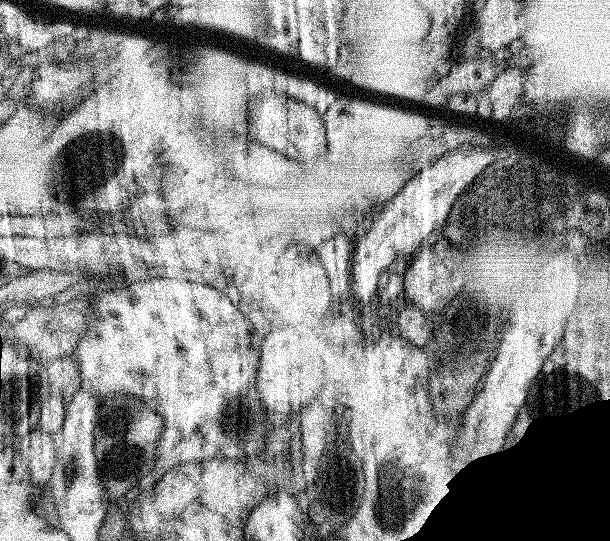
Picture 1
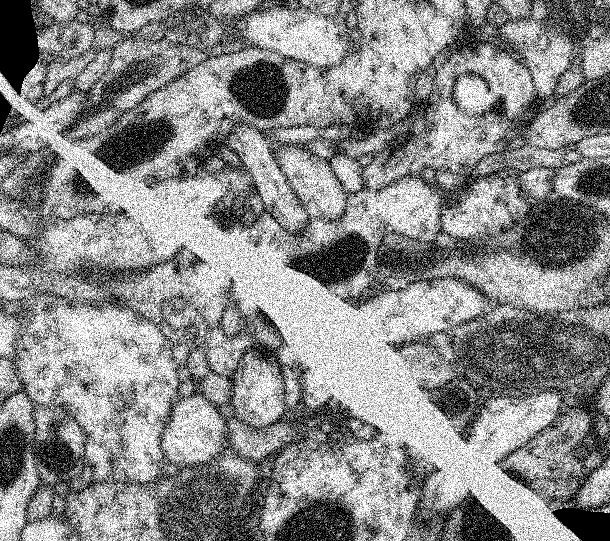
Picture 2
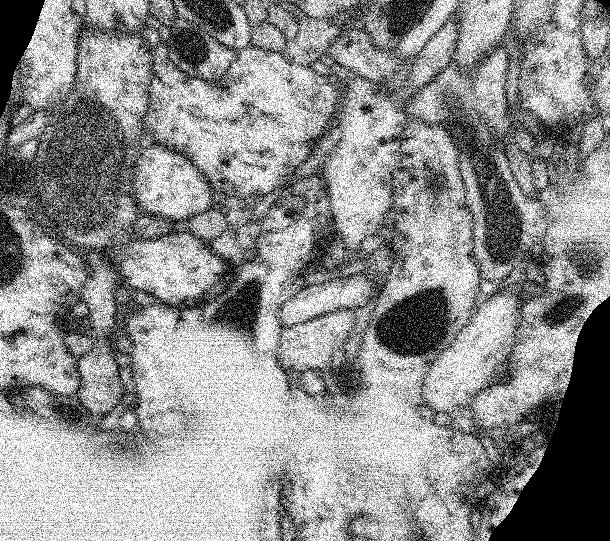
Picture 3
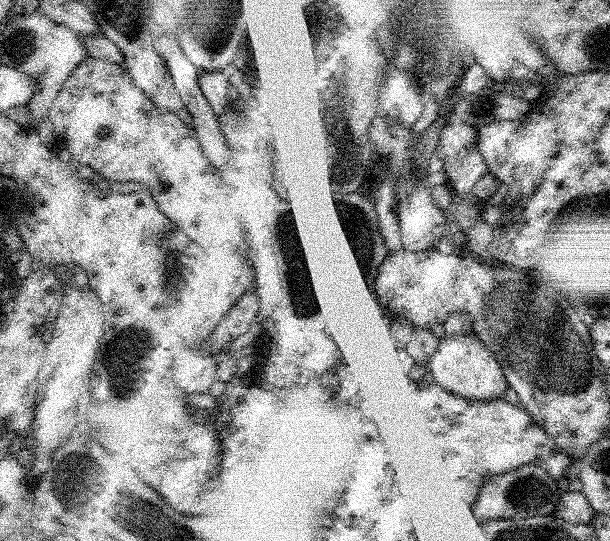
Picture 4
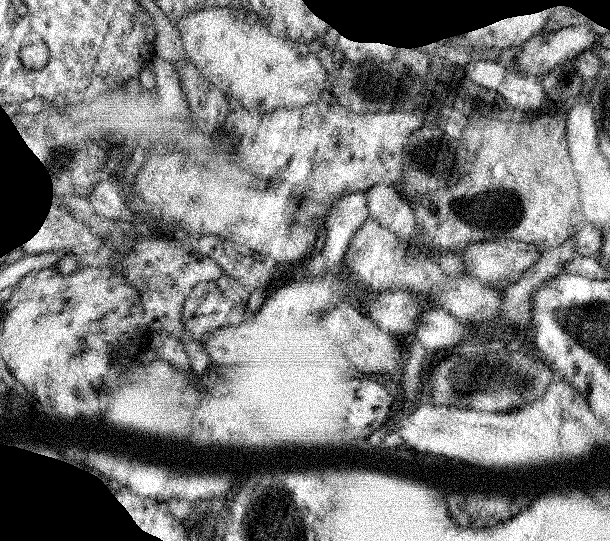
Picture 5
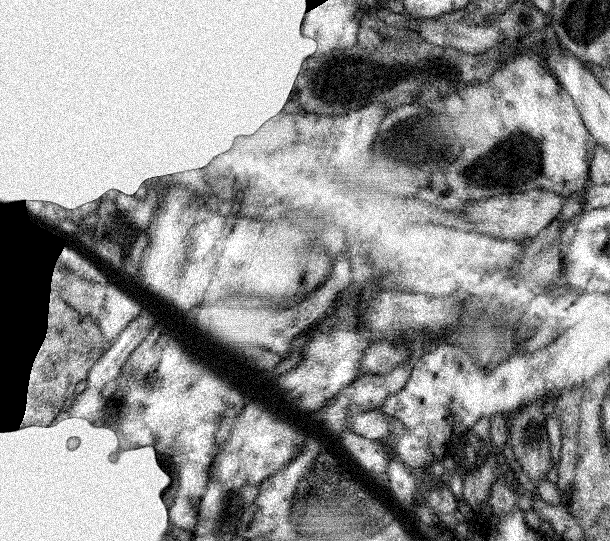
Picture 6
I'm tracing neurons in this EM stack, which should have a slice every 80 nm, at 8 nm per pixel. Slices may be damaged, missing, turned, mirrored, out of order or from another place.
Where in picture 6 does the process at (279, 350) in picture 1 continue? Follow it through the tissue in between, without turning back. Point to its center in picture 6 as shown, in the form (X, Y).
(268, 438)

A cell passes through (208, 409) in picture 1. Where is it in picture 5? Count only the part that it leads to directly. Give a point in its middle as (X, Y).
(66, 337)

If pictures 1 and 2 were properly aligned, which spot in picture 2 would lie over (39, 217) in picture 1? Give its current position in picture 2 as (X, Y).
(35, 216)

